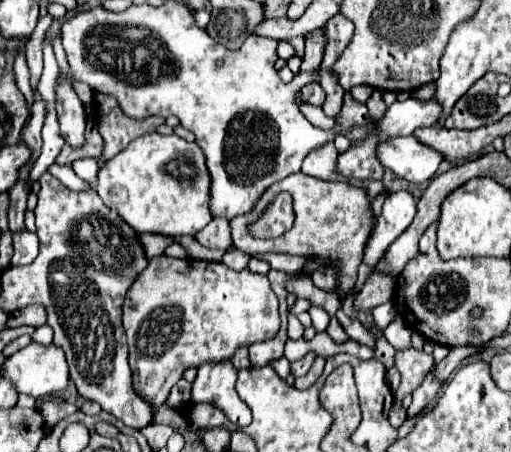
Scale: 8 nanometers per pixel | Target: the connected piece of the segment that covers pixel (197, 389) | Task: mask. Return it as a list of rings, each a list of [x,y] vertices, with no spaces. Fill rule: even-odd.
[[[220,362],[218,366],[202,364],[192,384],[192,404],[212,404],[224,410],[232,422],[244,428],[250,422],[250,410],[244,406],[234,390],[236,374],[238,372],[230,362]]]

